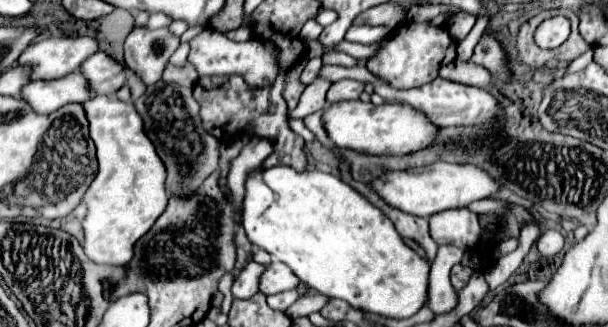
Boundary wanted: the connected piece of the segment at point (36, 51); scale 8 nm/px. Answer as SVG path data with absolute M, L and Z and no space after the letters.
M52 36L28 46L16 64L30 66L30 80L54 80L76 72L94 52L98 52L98 42L90 36Z

